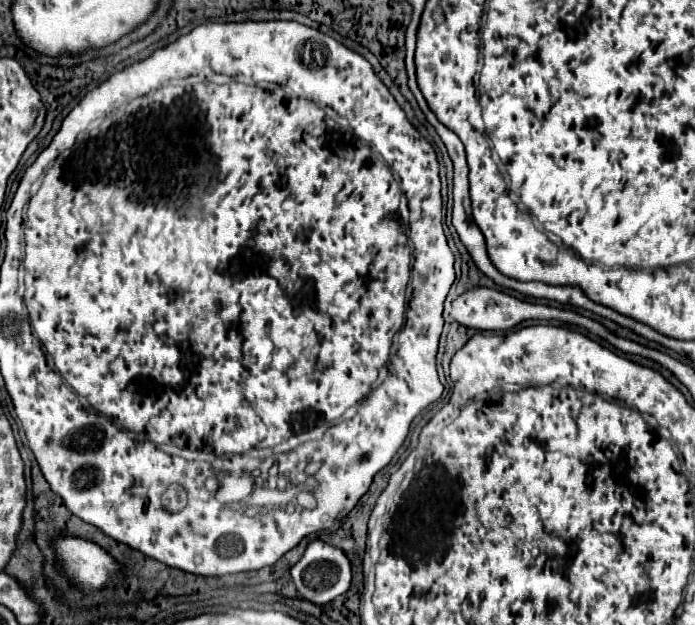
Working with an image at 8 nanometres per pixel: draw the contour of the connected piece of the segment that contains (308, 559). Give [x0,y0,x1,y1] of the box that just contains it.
[291,540,351,604]

